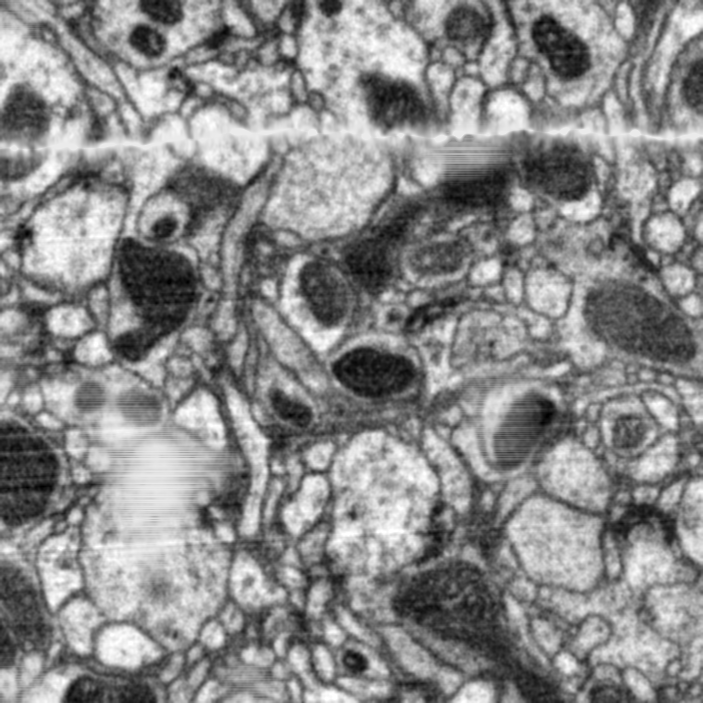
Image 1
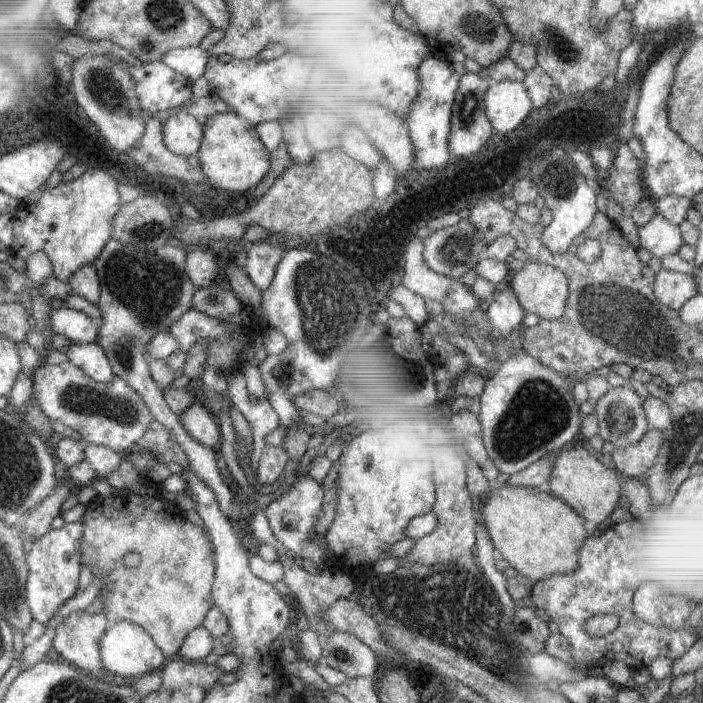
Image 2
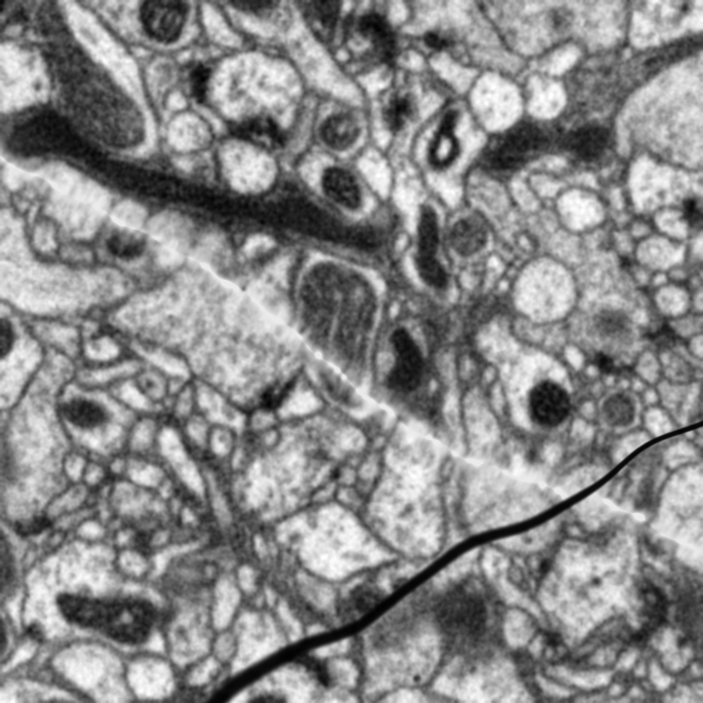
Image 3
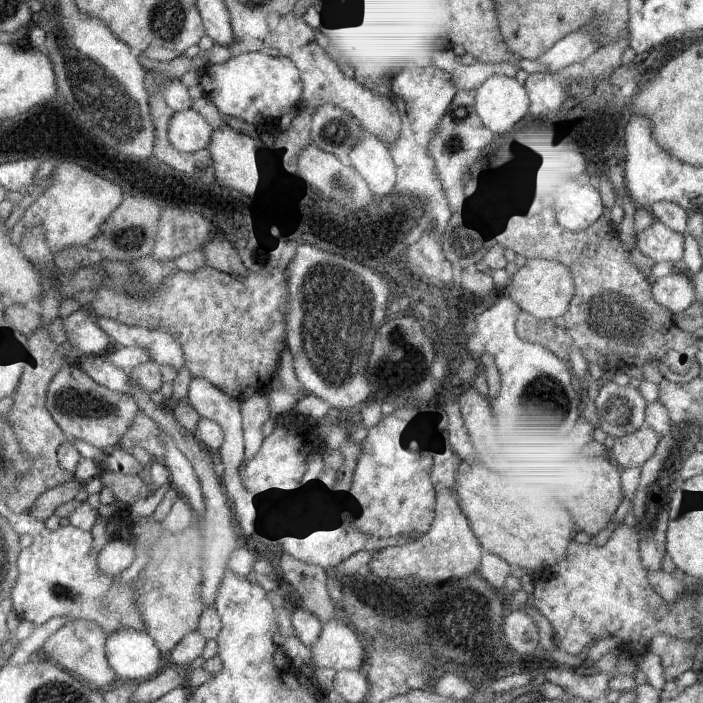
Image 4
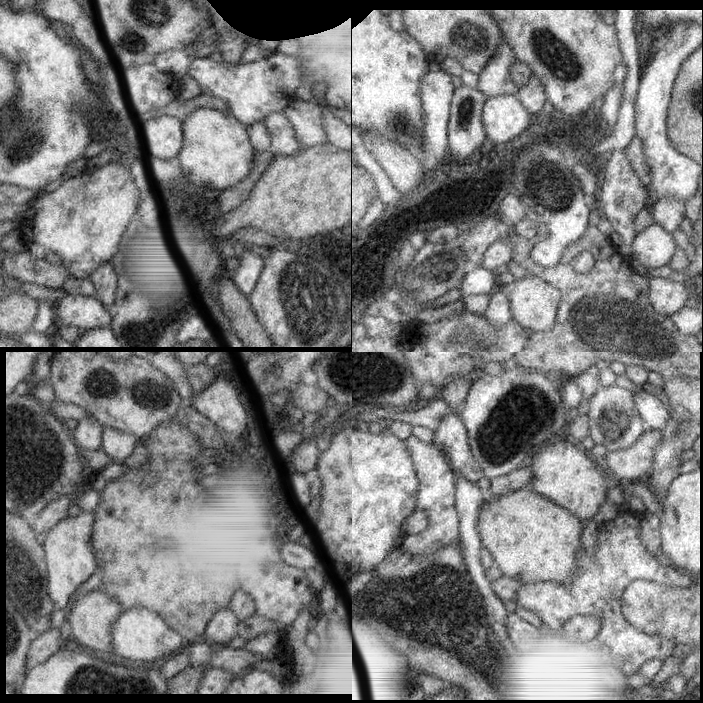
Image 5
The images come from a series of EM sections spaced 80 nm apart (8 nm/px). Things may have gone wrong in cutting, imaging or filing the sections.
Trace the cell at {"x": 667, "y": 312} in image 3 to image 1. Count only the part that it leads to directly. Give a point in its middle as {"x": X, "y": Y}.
{"x": 679, "y": 281}

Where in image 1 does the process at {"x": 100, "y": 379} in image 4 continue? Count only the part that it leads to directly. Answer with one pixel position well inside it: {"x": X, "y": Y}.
{"x": 94, "y": 351}

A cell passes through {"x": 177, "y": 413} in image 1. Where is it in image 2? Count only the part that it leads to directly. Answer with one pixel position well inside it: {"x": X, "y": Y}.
{"x": 199, "y": 423}

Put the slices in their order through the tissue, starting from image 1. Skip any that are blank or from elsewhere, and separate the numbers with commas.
1, 5, 2, 4, 3

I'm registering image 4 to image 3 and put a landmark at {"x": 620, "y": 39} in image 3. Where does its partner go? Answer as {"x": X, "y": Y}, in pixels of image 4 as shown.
{"x": 622, "y": 37}

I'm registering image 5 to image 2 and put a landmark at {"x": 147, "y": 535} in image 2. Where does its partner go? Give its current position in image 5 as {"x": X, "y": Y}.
{"x": 167, "y": 520}

